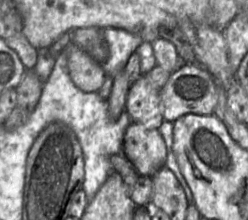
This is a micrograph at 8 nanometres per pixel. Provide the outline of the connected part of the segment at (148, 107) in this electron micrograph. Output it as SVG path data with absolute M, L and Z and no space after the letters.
M141 75L129 88L125 111L132 122L159 129L164 121L160 90L151 85L144 75Z

